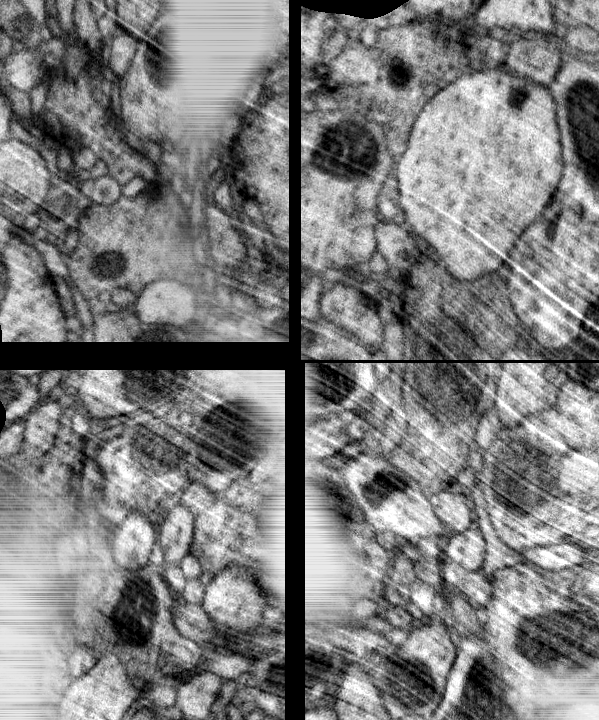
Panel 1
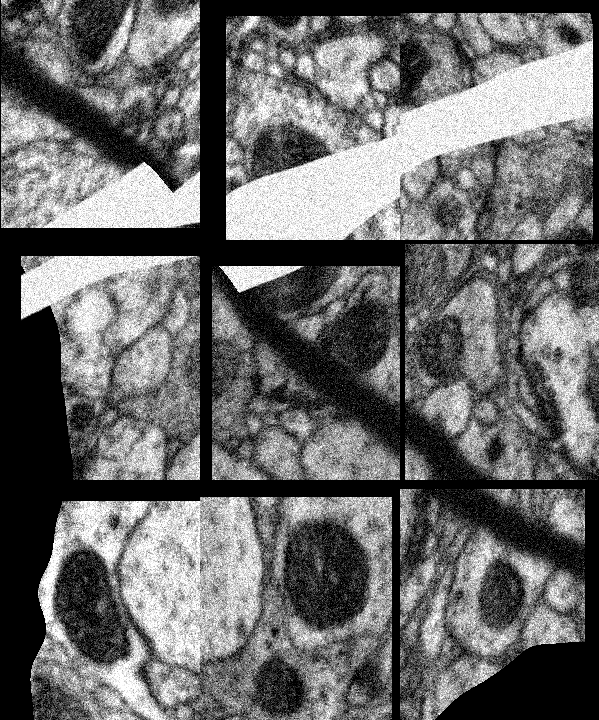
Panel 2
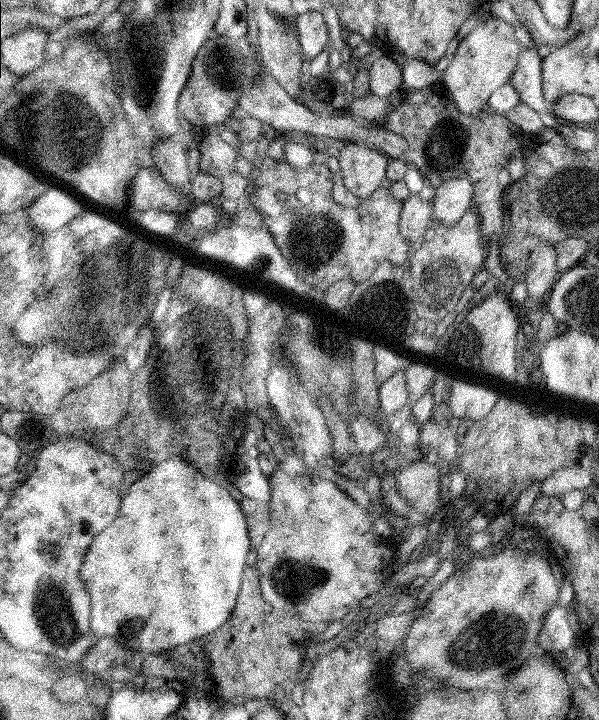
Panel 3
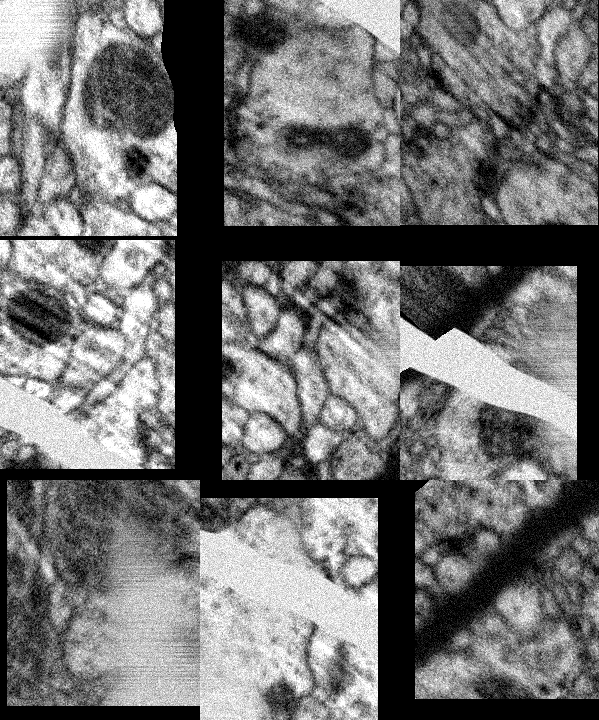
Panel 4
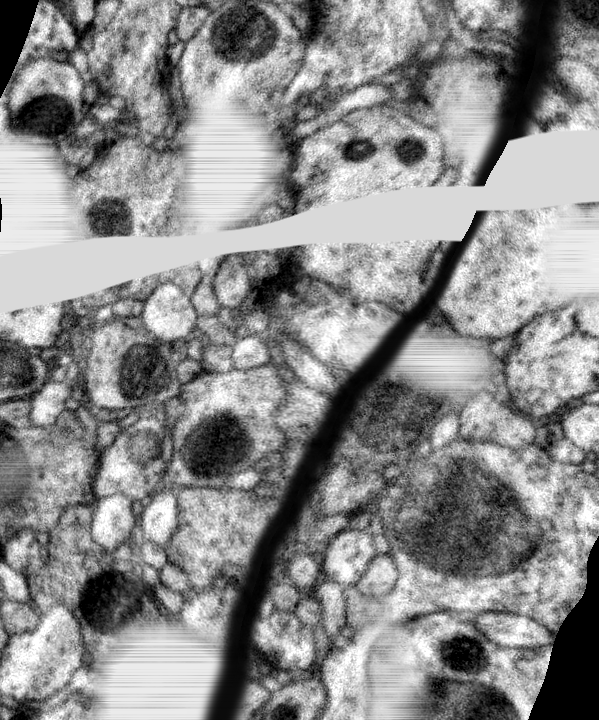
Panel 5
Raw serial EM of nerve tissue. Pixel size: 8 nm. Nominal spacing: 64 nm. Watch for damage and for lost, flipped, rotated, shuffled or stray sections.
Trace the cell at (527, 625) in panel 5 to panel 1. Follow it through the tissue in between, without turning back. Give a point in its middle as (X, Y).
(556, 557)

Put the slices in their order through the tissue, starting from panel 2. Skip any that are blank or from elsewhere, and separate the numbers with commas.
2, 1, 3, 4, 5

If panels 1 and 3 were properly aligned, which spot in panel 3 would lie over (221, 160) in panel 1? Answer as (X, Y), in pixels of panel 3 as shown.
(406, 564)

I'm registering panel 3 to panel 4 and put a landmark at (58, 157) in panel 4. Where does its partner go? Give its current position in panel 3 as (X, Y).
(146, 182)

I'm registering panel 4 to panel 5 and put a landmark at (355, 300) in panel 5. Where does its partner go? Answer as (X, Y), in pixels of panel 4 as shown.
(313, 29)

